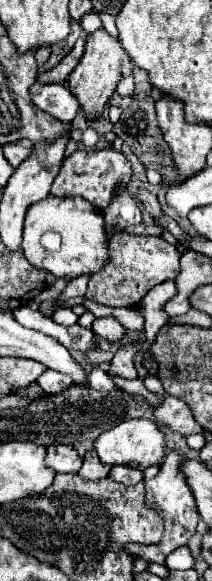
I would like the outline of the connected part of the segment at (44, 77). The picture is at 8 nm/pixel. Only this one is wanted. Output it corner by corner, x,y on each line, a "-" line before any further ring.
79,37
75,47
71,49
71,53
53,69
45,71
45,73
39,73
37,75
37,81
43,83
43,85
49,85
49,83
67,83
67,77
69,73
77,67
81,55
83,55
83,47
85,47
85,37

